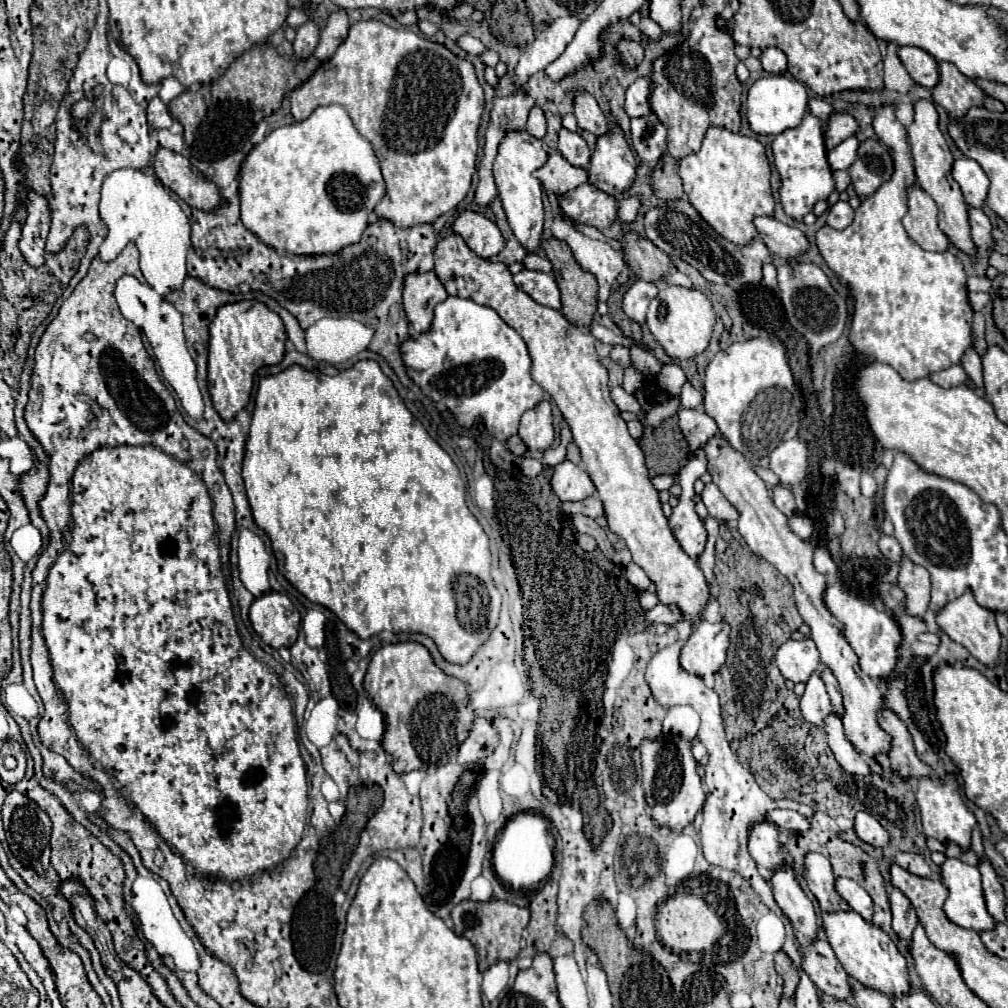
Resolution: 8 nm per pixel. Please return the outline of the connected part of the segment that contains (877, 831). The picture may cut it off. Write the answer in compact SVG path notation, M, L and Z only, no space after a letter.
M857 812L857 816L855 816L855 832L863 842L867 842L867 844L871 844L875 848L883 848L883 846L889 844L887 830L877 822L877 818L873 818L867 812Z

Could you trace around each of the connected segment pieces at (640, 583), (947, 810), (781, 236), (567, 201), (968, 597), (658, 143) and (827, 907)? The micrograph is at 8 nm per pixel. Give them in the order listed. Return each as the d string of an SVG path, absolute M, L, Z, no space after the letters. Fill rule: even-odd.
M627 564L627 580L635 586L635 588L639 588L639 590L647 590L649 588L649 584L651 584L651 580L645 576L645 572L637 566L637 564Z
M945 774L941 778L923 776L921 780L917 780L915 796L917 796L917 806L921 812L925 836L933 836L943 844L955 842L963 850L967 850L971 846L971 830L973 830L973 824L977 824L977 820L973 816L973 812L965 806L963 798L959 794L959 782L953 774Z
M755 218L755 226L765 246L781 260L797 260L811 248L805 232L775 218Z
M589 182L557 196L557 200L561 210L579 224L605 230L615 220L615 200L609 194L591 186Z
M967 588L957 600L951 600L949 604L945 604L937 614L937 624L939 628L957 644L965 646L969 650L971 656L975 656L977 660L981 660L987 666L995 666L997 658L999 658L999 644L1001 644L1001 634L997 630L995 624L995 614L989 608L981 608L981 604L977 604L973 592Z
M655 114L631 120L631 144L645 162L657 162L667 152L667 128Z
M809 852L805 856L805 880L811 888L811 892L815 894L815 898L819 900L821 912L841 912L841 910L849 910L849 904L835 892L835 876L831 870L831 864L825 856L821 854L813 854Z

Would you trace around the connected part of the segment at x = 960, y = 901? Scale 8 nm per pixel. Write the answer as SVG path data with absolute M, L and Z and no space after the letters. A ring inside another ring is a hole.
M947 858L941 872L943 884L949 888L949 898L945 902L947 918L973 932L995 928L997 920L993 920L993 916L987 912L979 868L955 858Z

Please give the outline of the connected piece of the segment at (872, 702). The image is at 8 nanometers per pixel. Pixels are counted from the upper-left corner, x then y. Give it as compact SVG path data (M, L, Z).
M717 432L713 438L709 438L703 446L707 460L709 460L709 474L713 476L713 482L719 486L719 490L725 494L725 498L737 508L739 518L737 518L737 530L745 538L747 546L767 562L771 562L793 586L795 590L795 604L797 610L803 618L803 622L811 628L811 638L815 640L819 654L821 654L821 664L827 666L833 676L837 678L841 692L843 692L843 702L845 702L845 716L843 716L843 726L849 742L857 748L857 752L863 758L875 758L879 754L889 752L891 736L877 724L877 710L883 706L883 694L877 682L873 682L869 676L865 676L859 668L857 654L845 640L845 628L843 624L825 608L825 574L817 572L813 566L813 550L815 544L801 540L791 528L789 528L789 518L777 510L773 504L767 484L755 474L751 464L747 462L741 452L731 448L731 444Z

